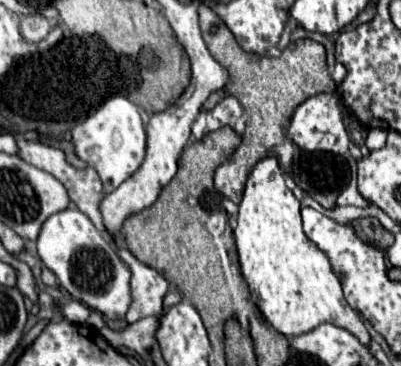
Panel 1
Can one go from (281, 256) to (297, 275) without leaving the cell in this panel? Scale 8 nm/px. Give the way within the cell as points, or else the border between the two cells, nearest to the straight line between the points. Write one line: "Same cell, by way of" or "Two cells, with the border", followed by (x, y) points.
Same cell, by way of (292, 262)

